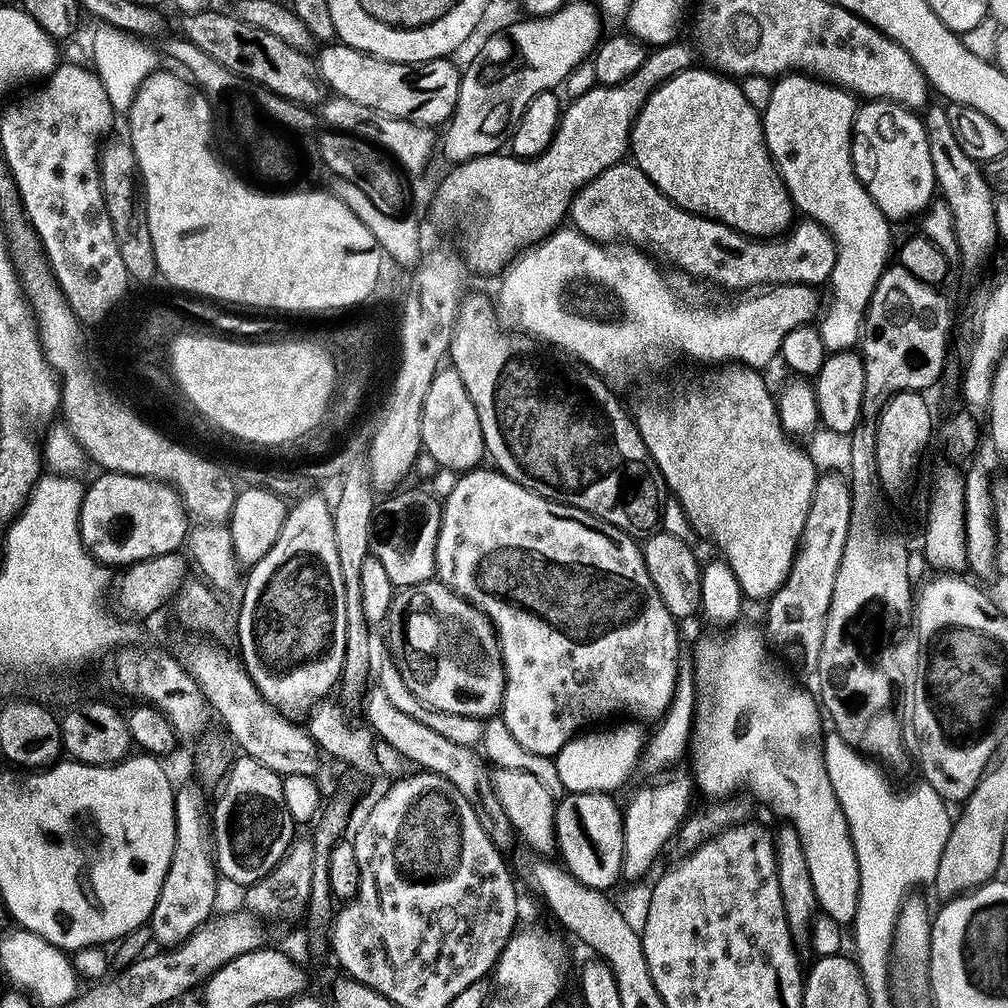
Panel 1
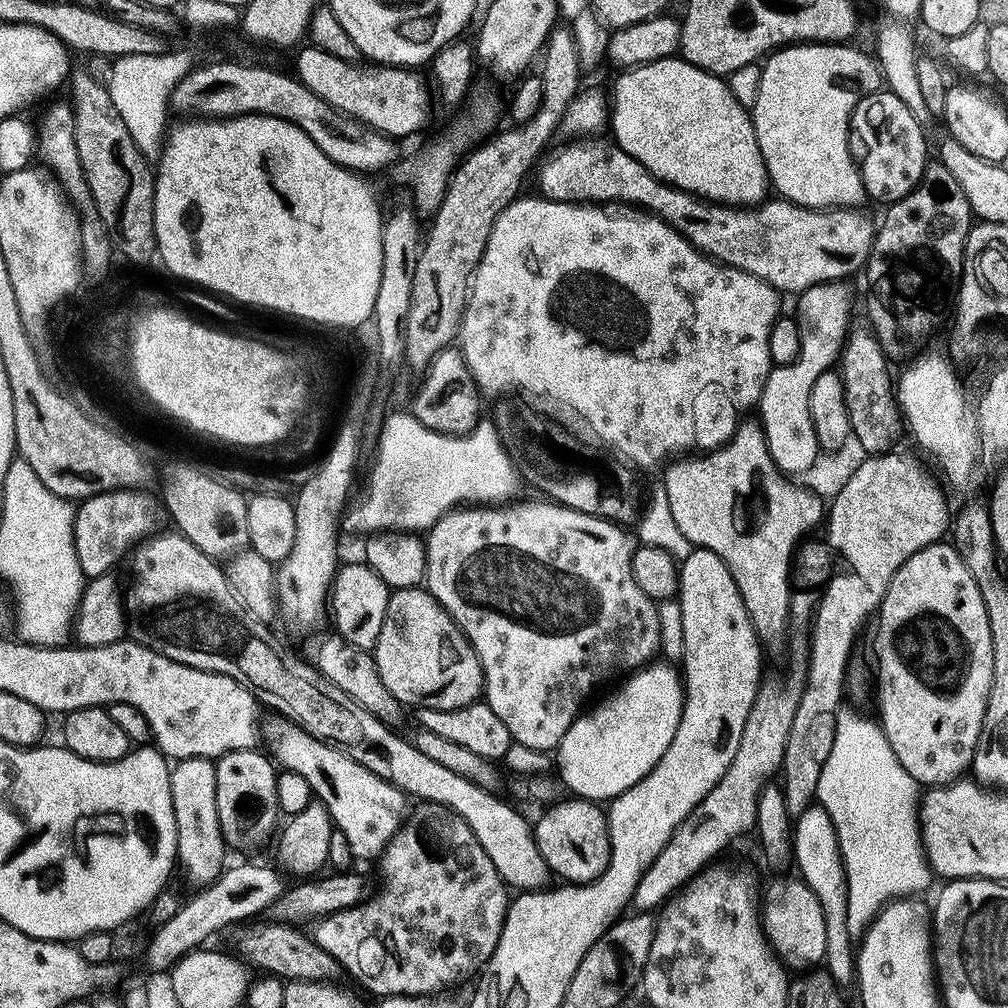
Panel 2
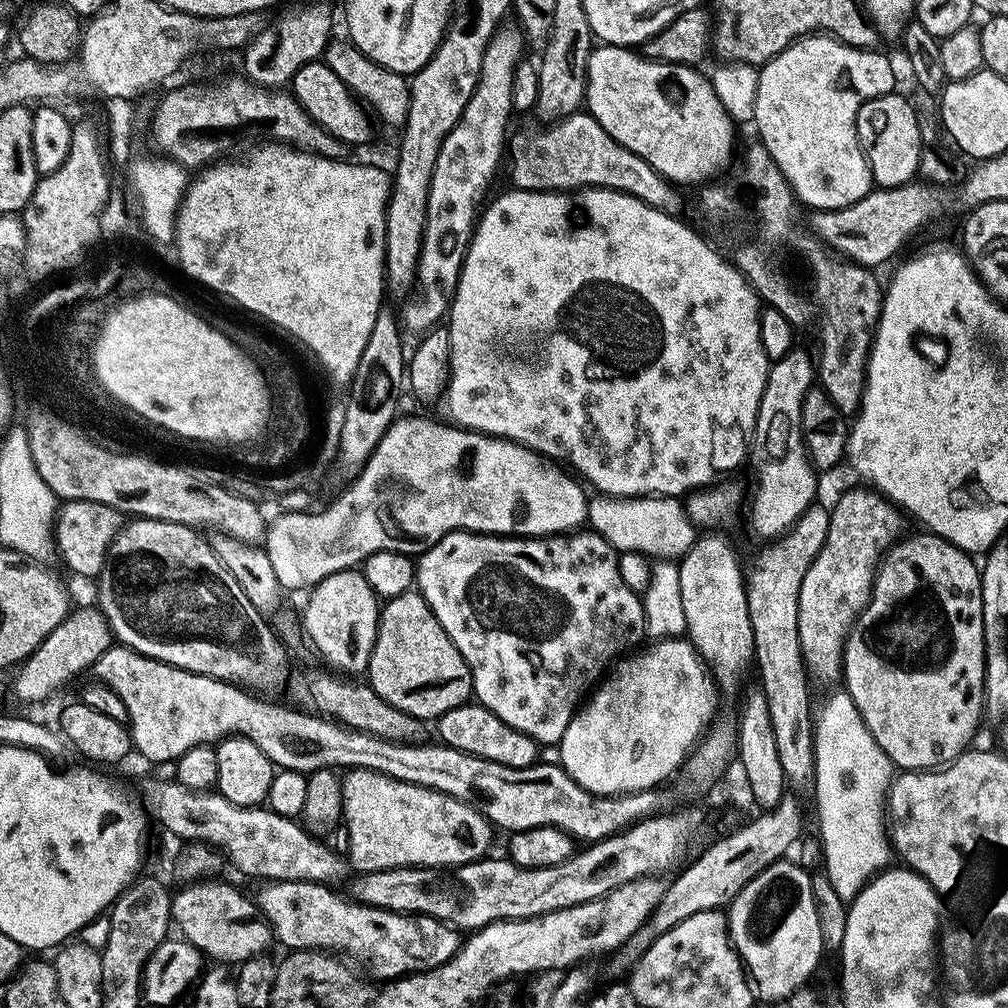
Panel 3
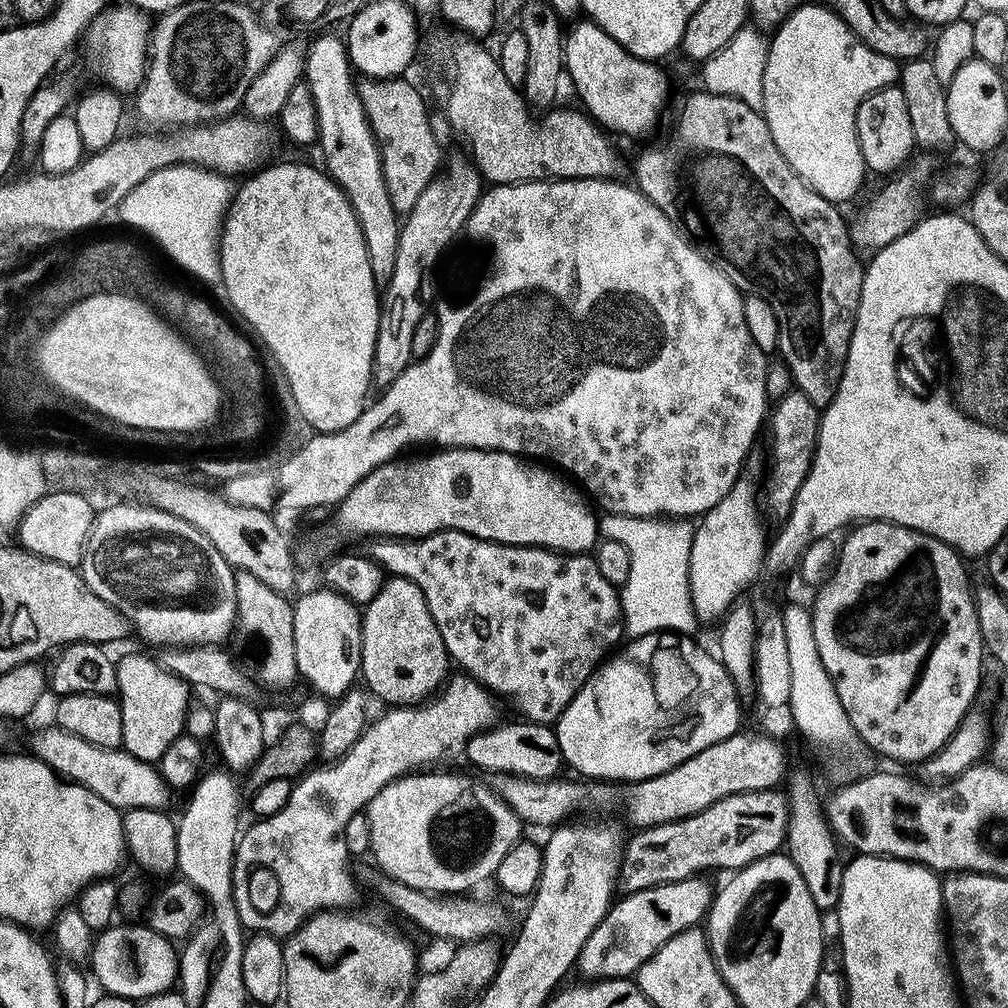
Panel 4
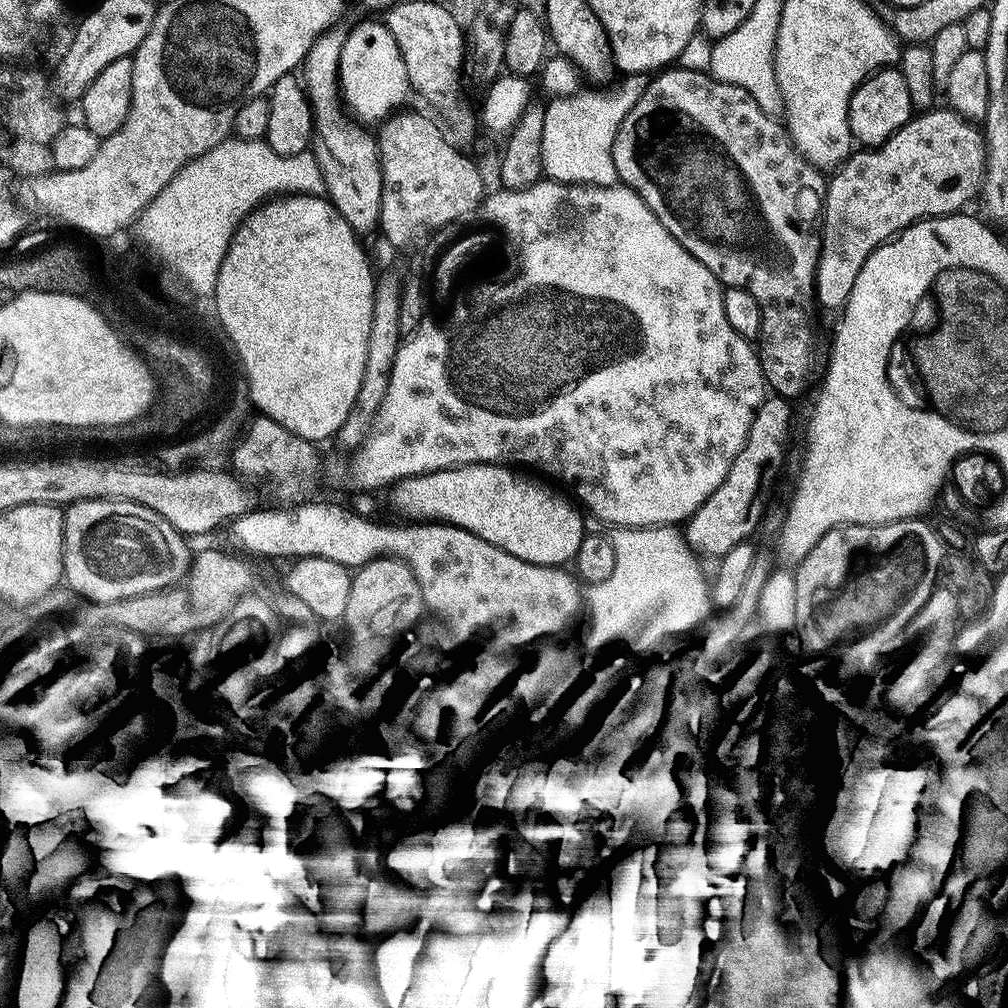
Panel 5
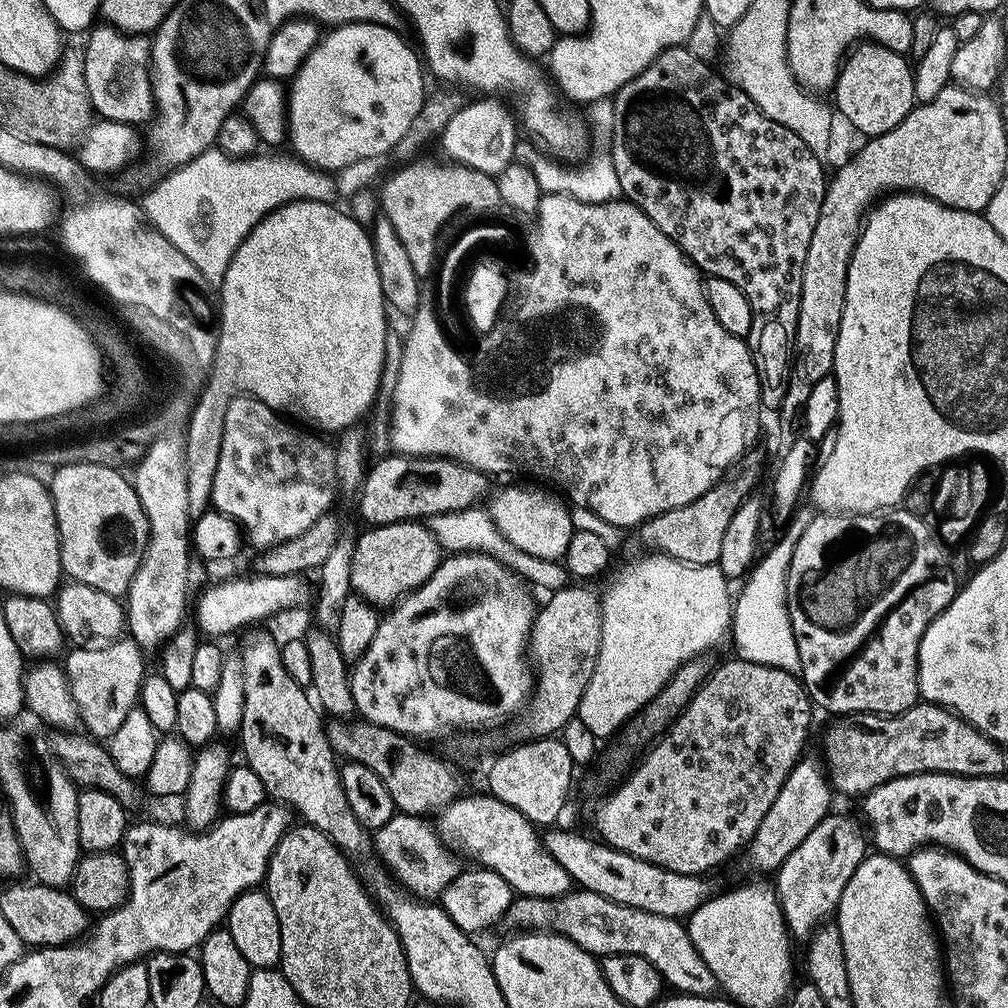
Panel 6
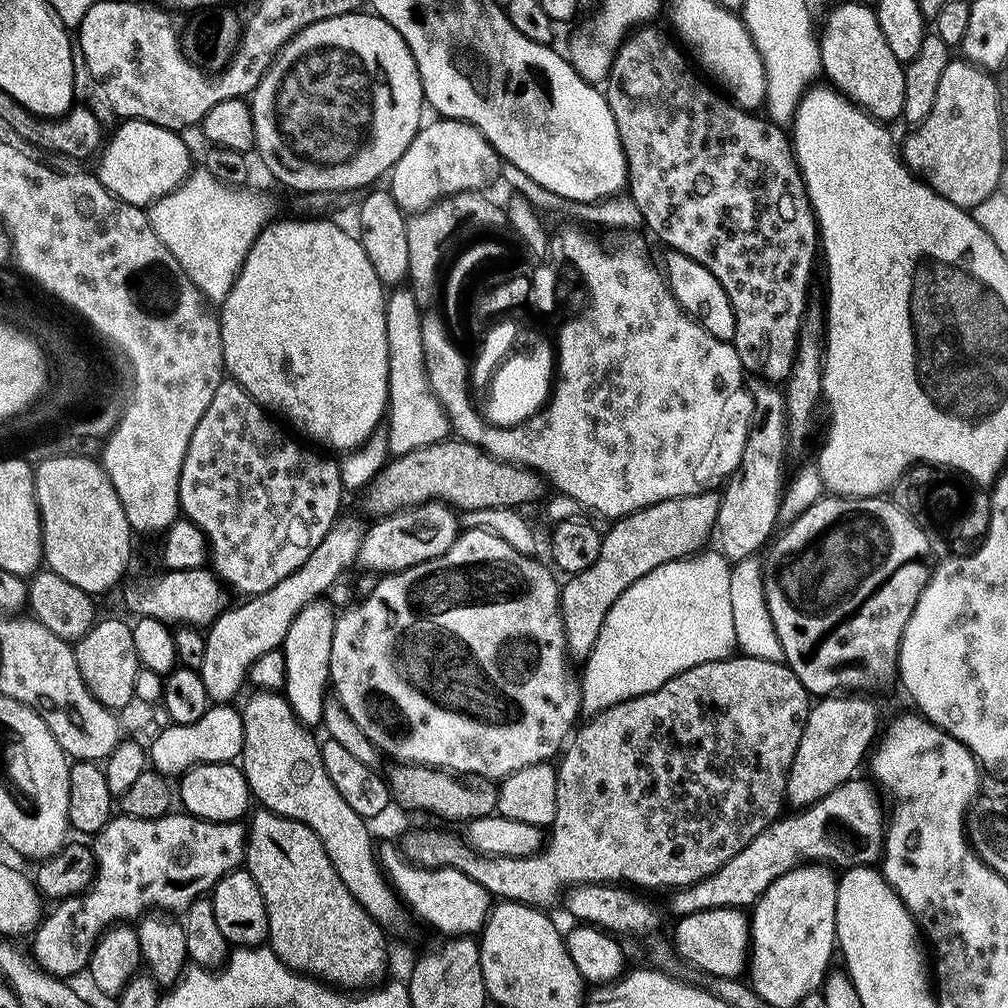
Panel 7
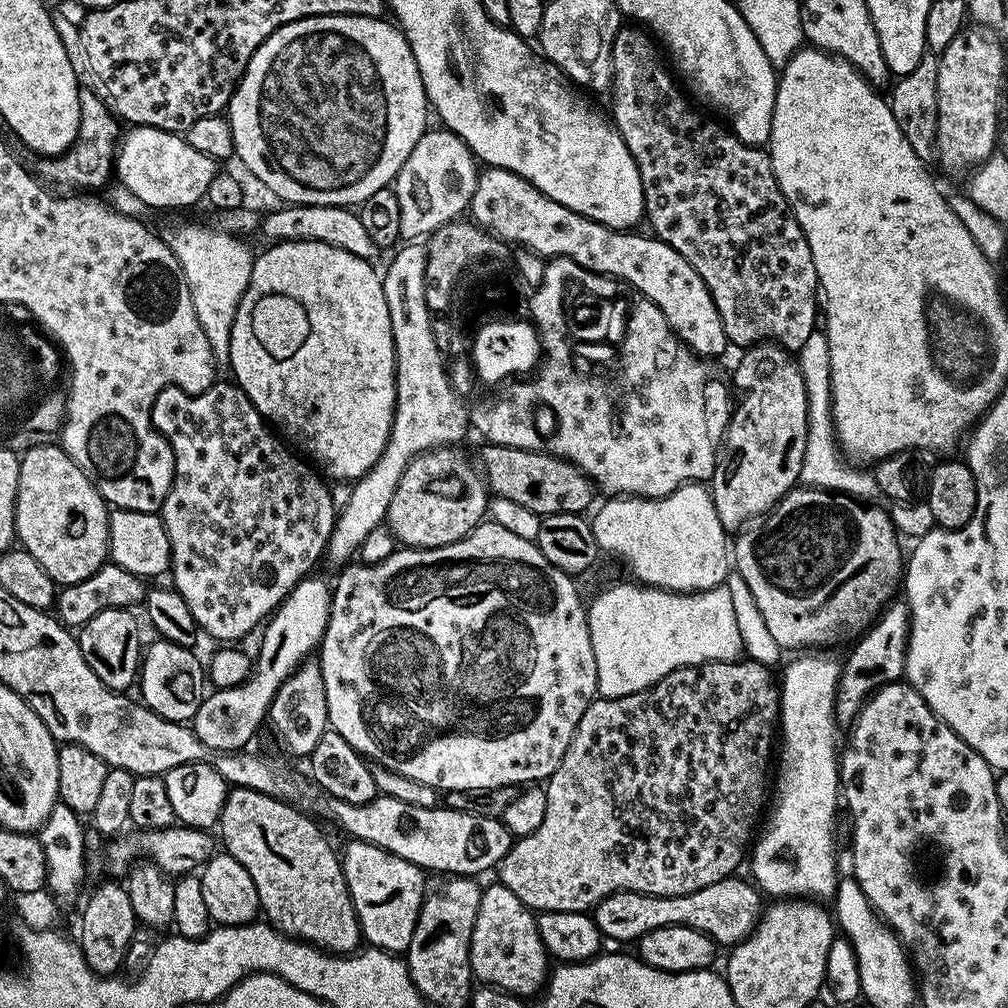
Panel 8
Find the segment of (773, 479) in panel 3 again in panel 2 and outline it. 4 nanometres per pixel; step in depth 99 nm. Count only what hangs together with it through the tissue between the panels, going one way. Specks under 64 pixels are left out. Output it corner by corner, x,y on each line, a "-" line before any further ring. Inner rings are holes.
816,282
796,300
794,319
800,335
800,350
796,360
789,364
775,365
766,378
766,386
760,395
758,405
758,423
764,434
768,447
768,456
778,466
778,470
789,478
800,478
808,473
816,456
822,452
818,438
814,434
814,422
810,418
810,393
814,390
814,382
818,382
818,374
829,371
839,361
841,352
848,338
852,320
852,292
844,282

